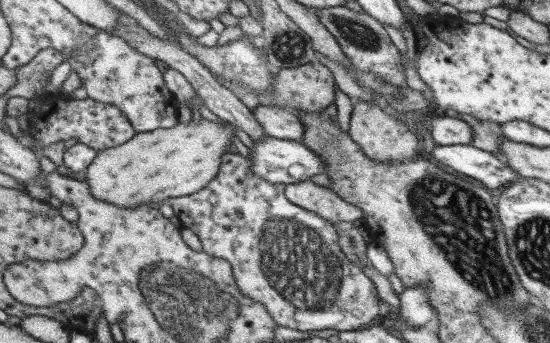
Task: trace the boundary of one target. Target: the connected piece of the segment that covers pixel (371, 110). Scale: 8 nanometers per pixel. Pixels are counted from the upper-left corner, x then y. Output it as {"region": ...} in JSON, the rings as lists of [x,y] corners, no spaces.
{"region":[[[355,101],[349,132],[351,137],[363,148],[363,151],[370,158],[379,162],[408,161],[413,155],[416,155],[415,151],[419,147],[417,135],[405,123],[395,119],[389,113],[385,113],[375,103]]]}

